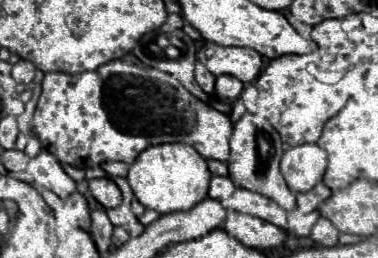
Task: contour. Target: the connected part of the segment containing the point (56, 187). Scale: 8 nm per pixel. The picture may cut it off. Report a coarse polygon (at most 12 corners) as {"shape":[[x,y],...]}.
{"shape":[[47,150],[29,162],[27,172],[59,198],[77,190],[59,160]]}

